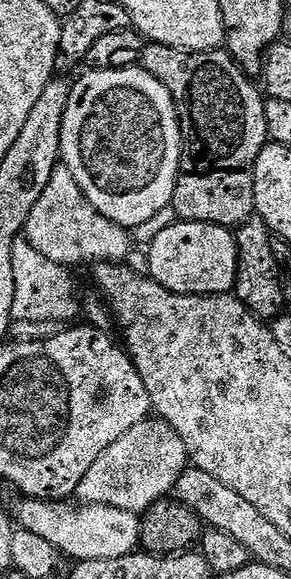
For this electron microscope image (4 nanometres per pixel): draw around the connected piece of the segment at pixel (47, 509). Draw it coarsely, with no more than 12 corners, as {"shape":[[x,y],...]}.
{"shape":[[21,500],[19,528],[74,561],[117,560],[141,518],[112,506]]}

